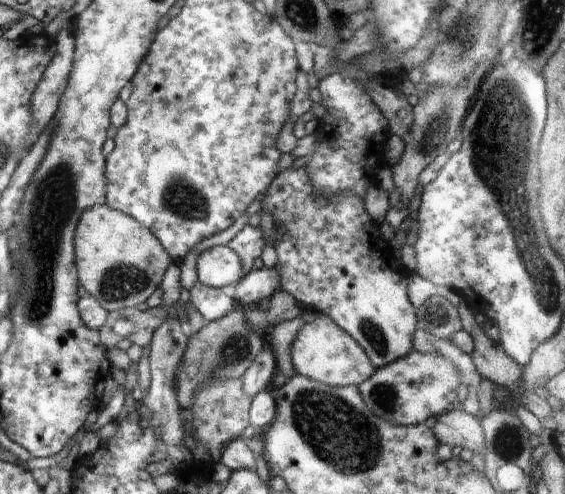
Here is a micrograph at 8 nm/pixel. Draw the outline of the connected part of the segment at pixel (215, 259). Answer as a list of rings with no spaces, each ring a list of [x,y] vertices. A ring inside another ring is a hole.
[[[216,246],[201,253],[197,259],[198,282],[221,289],[237,285],[243,278],[239,255],[231,247]]]

